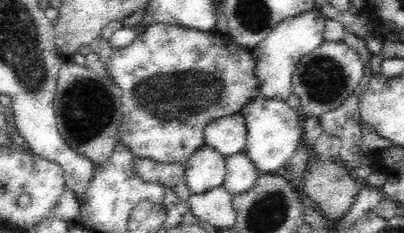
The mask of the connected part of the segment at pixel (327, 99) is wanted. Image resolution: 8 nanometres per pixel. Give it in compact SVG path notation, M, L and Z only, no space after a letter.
M342 41L324 42L314 52L301 58L292 76L292 92L300 100L299 112L319 118L324 112L337 108L360 83L364 66L355 50Z

